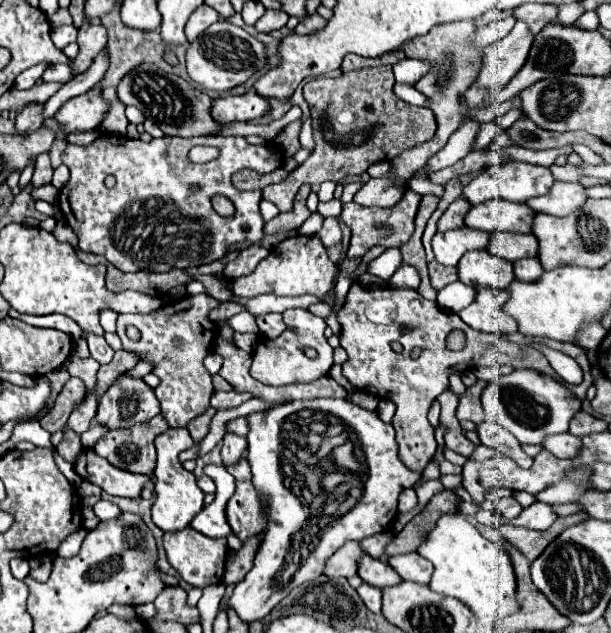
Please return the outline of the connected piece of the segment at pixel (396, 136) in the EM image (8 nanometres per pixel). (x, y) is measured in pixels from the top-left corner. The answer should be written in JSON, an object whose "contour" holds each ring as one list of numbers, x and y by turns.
{"contour":[[390,65,358,69,336,79,318,77,308,81,304,85,304,99,310,105,316,147,286,181,264,187,264,199,278,205,280,211,290,211,292,201,304,183,320,185,324,181,340,181,346,175,360,175,370,165,388,159,388,141,390,159,406,149,430,141,436,133,436,119,432,111,396,99,392,87,394,73]]}

